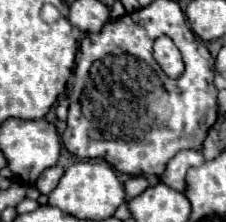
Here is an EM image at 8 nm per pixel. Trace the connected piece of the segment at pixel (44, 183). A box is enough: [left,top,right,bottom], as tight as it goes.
[36,166,64,194]

